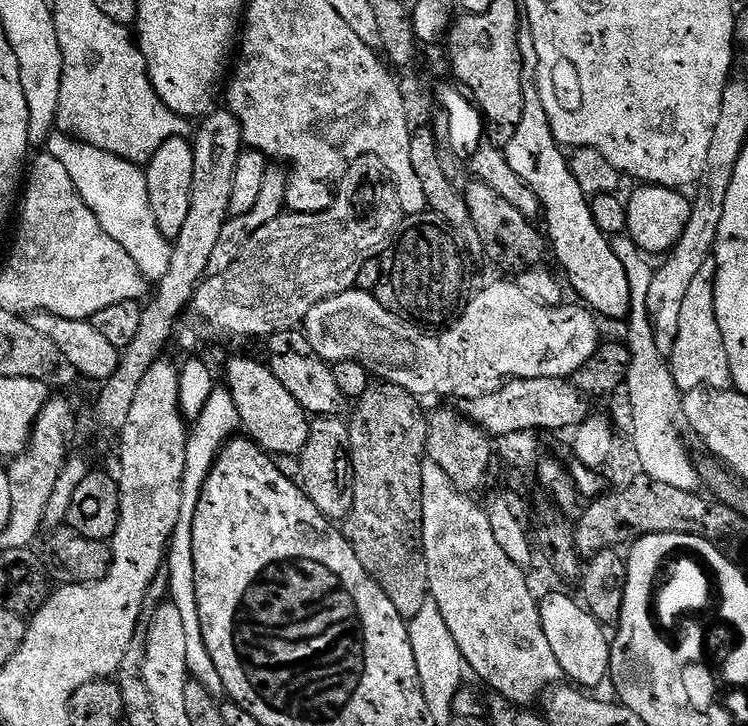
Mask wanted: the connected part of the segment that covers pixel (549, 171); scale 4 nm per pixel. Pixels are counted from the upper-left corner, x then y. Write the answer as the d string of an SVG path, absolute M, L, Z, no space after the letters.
M535 79L524 81L524 113L522 126L518 134L506 149L506 155L514 174L522 178L538 194L541 209L548 212L546 236L554 249L554 256L560 259L564 272L568 275L567 283L581 296L589 309L625 307L626 291L630 288L626 269L618 262L612 242L594 222L594 214L589 197L585 196L582 186L572 173L572 165L565 149L557 144L552 136L550 118L542 106L540 91L536 89Z

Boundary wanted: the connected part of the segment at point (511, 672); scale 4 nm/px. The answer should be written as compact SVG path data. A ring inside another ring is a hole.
M425 463L422 470L422 534L428 595L438 604L442 619L453 634L465 665L476 671L477 678L485 680L491 691L504 695L512 704L532 706L549 688L561 683L564 672L542 630L539 603L536 596L532 597L532 588L524 577L525 569L510 562L510 557L494 538L487 511L472 500L475 499L469 493L458 491L454 482L446 478L442 466Z

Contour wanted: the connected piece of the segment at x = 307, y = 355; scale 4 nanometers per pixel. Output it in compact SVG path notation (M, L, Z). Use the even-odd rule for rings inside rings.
M291 328L279 332L267 337L266 344L268 344L266 363L272 369L274 378L278 378L278 382L282 382L282 386L290 390L294 402L298 402L298 406L302 406L302 410L307 412L309 417L343 417L349 411L350 401L346 394L342 394L342 390L338 390L332 365L318 354L314 354L314 346L310 346L303 331Z

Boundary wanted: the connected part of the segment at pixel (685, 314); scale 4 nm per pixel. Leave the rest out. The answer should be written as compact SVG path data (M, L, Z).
M715 257L706 260L706 266L698 270L698 278L690 286L682 305L682 319L678 325L678 342L670 354L674 382L681 393L699 388L729 390L732 388L730 358L726 358L726 346L722 340L722 330L718 324L718 314L714 304L717 262Z

